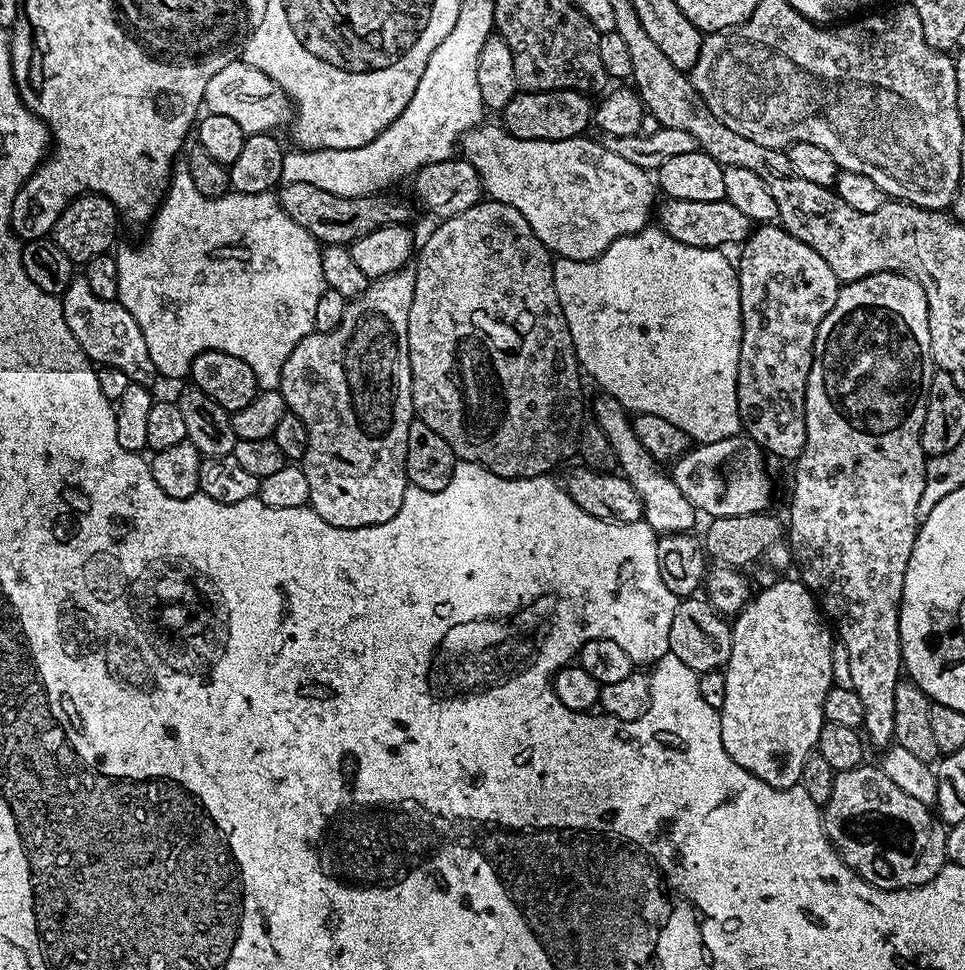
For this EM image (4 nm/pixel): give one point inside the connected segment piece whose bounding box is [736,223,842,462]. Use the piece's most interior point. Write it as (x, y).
(780, 276)

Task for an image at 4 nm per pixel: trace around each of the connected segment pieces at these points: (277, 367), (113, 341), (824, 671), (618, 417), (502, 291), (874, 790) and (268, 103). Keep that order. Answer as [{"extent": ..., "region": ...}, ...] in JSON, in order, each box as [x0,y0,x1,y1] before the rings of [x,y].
[{"extent":[126,166,325,392],"region":[[[184,166],[177,167],[173,171],[167,185],[166,191],[156,209],[155,216],[150,221],[150,227],[147,229],[148,237],[144,240],[144,245],[137,250],[132,256],[132,261],[129,262],[128,268],[126,264],[126,276],[133,280],[134,283],[140,287],[140,292],[144,296],[148,296],[148,308],[152,311],[152,320],[156,323],[156,340],[154,336],[154,344],[157,349],[168,348],[168,352],[172,355],[172,368],[176,372],[184,372],[184,374],[191,373],[192,363],[194,358],[198,354],[202,354],[206,350],[218,350],[219,352],[225,352],[226,354],[234,354],[234,358],[242,358],[242,362],[246,362],[246,366],[250,366],[250,370],[254,372],[254,378],[257,385],[263,391],[275,392],[279,389],[280,379],[282,378],[282,366],[286,366],[286,358],[290,358],[290,354],[294,350],[294,346],[298,346],[298,342],[302,342],[302,338],[306,338],[312,331],[314,331],[314,306],[318,306],[318,298],[322,298],[322,294],[325,290],[324,275],[322,274],[322,258],[320,253],[322,251],[321,245],[310,235],[306,230],[302,230],[302,226],[298,226],[298,222],[294,222],[294,218],[290,218],[290,214],[286,214],[286,210],[282,210],[279,199],[272,192],[264,192],[263,194],[242,194],[241,192],[233,192],[229,190],[224,196],[220,197],[203,197],[198,192],[197,187],[194,186],[193,179],[190,178],[190,174]]]},{"extent":[60,274,156,386],"region":[[[76,274],[62,295],[60,309],[66,318],[68,332],[74,334],[78,346],[82,346],[93,365],[114,366],[114,370],[122,370],[131,383],[152,386],[156,380],[156,364],[152,361],[149,337],[148,340],[144,337],[135,314],[120,303],[119,299],[98,298],[94,290],[90,290],[90,282],[86,282],[83,274]]]},{"extent":[719,578,834,788],"region":[[[798,578],[792,580],[780,580],[777,584],[772,584],[769,588],[764,588],[760,593],[753,595],[745,604],[742,611],[735,613],[731,621],[732,645],[730,646],[730,658],[723,669],[726,680],[725,704],[719,710],[720,725],[722,726],[722,746],[742,770],[754,774],[762,782],[766,782],[775,788],[795,788],[800,783],[802,766],[806,766],[806,758],[813,755],[818,734],[822,726],[826,723],[822,714],[822,702],[826,702],[826,694],[832,688],[832,645],[834,643],[833,633],[822,615],[822,609],[816,603],[816,598],[812,591],[805,586]]]},{"extent":[590,394,698,536],"region":[[[600,394],[593,404],[591,401],[590,416],[602,430],[602,434],[606,434],[606,438],[610,438],[610,446],[616,455],[619,471],[628,479],[630,486],[634,486],[634,490],[638,490],[638,498],[642,498],[643,523],[649,524],[660,536],[692,532],[695,529],[696,519],[698,519],[696,508],[690,502],[690,498],[686,498],[686,494],[682,494],[682,490],[678,490],[678,482],[674,482],[665,469],[663,472],[660,469],[663,467],[648,453],[646,446],[642,446],[642,442],[638,442],[638,434],[634,434],[632,429],[633,417],[630,415],[629,409],[621,406],[613,396]]]},{"extent":[408,198,586,480],"region":[[[484,198],[479,204],[470,206],[470,208],[463,211],[462,214],[458,214],[456,217],[450,217],[448,219],[441,219],[436,225],[438,225],[437,228],[434,229],[425,240],[422,240],[418,248],[418,255],[414,260],[416,281],[414,282],[414,302],[410,302],[410,318],[408,319],[408,353],[410,354],[410,374],[412,375],[412,410],[415,419],[426,422],[426,426],[430,426],[430,430],[434,430],[440,437],[446,438],[446,442],[450,442],[450,450],[454,450],[457,461],[467,465],[477,464],[507,480],[525,480],[531,476],[542,476],[551,473],[553,471],[551,468],[558,467],[568,455],[573,455],[573,453],[576,452],[576,441],[580,438],[580,430],[582,427],[580,415],[582,415],[583,412],[585,415],[586,412],[584,392],[580,389],[582,369],[576,358],[576,347],[570,338],[568,324],[564,321],[564,315],[562,315],[561,300],[558,298],[556,287],[552,281],[552,266],[554,263],[553,253],[549,252],[547,246],[536,237],[534,230],[530,226],[530,222],[526,222],[526,218],[522,218],[522,214],[518,214],[518,210],[514,210],[514,206],[506,206],[506,202]]]},{"extent":[822,762,948,888],"region":[[[865,762],[854,770],[836,773],[834,790],[830,790],[830,798],[822,805],[828,841],[845,864],[875,888],[921,888],[940,873],[948,860],[948,828],[937,819],[929,805],[918,802],[918,798],[910,798],[910,794],[905,794],[886,778],[884,771],[878,766],[871,768],[870,764]]]},{"extent":[203,59,290,134],"region":[[[243,59],[230,62],[206,82],[206,94],[204,95],[203,107],[208,112],[222,114],[238,122],[246,134],[254,132],[275,133],[275,128],[280,128],[289,123],[290,101],[288,95],[262,70],[245,64]]]}]

